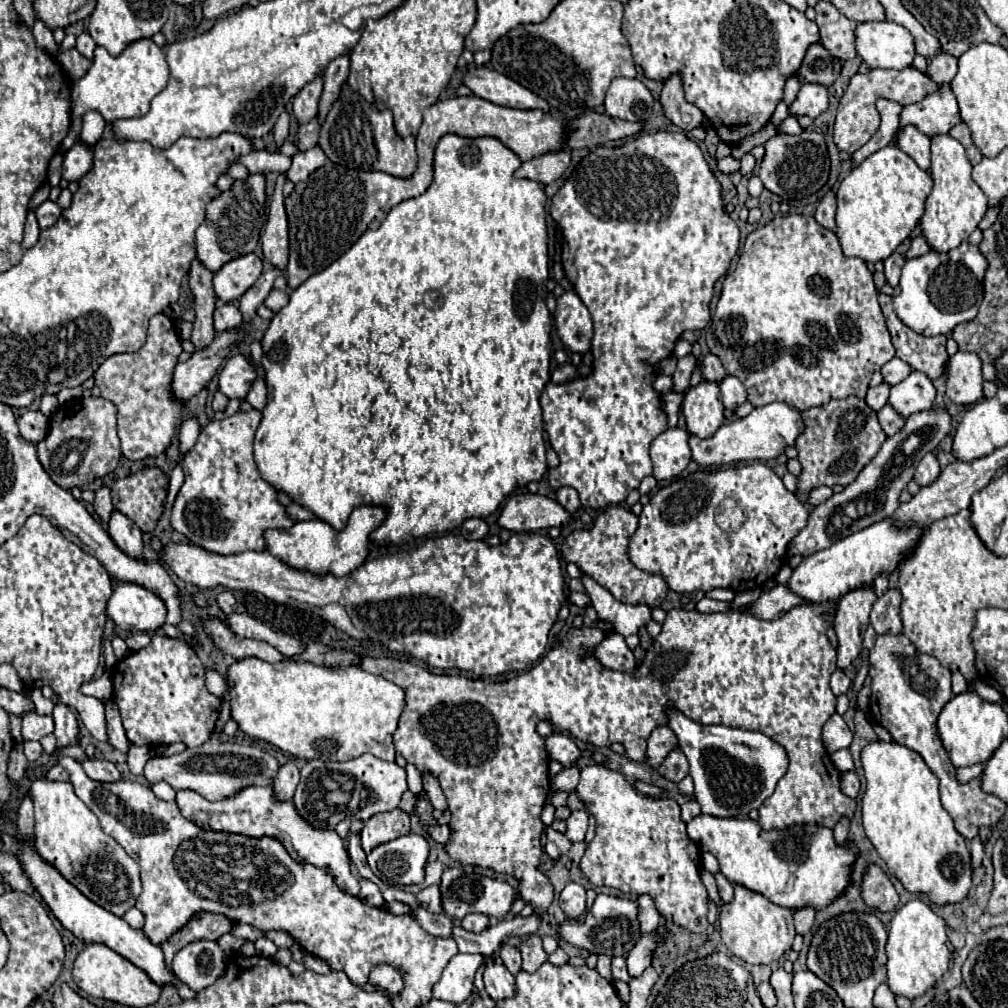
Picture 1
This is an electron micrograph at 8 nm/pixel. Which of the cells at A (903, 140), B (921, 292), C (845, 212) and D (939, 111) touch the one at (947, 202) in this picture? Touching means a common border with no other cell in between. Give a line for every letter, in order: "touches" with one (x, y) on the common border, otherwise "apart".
A: touches (930, 154)
B: touches (948, 250)
C: touches (927, 196)
D: touches (939, 134)

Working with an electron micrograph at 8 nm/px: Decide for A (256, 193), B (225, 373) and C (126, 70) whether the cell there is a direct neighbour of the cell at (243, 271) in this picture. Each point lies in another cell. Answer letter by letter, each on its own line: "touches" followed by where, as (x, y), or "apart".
A: touches (231, 259)
B: apart
C: apart

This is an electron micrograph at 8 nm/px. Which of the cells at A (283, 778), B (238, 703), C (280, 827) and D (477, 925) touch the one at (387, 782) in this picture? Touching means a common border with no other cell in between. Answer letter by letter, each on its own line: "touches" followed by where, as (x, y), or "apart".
A: touches (297, 783)
B: touches (349, 758)
C: touches (313, 826)
D: apart

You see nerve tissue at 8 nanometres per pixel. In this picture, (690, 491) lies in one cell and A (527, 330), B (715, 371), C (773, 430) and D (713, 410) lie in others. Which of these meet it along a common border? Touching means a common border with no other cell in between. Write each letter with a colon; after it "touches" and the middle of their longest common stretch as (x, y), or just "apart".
A: apart
B: apart
C: touches (736, 464)
D: apart

